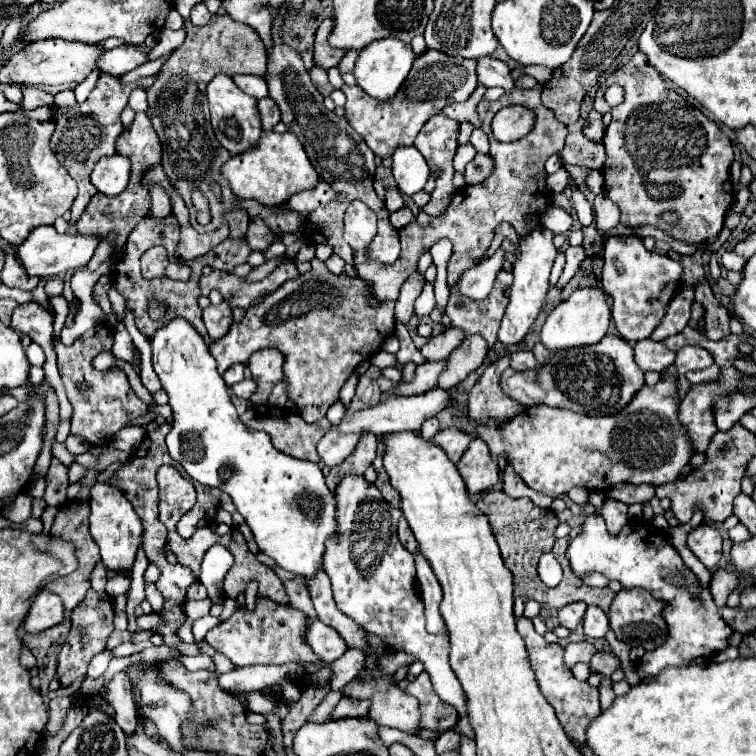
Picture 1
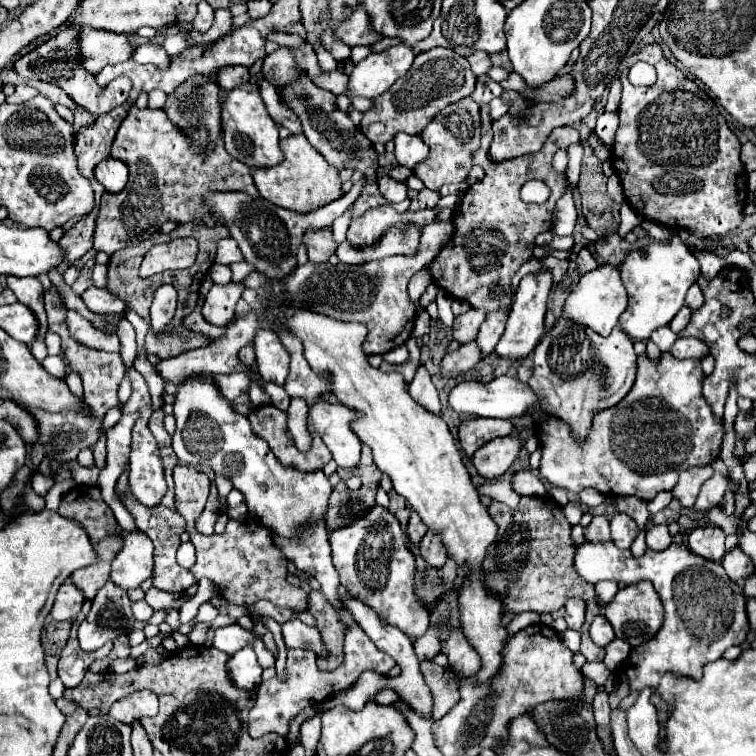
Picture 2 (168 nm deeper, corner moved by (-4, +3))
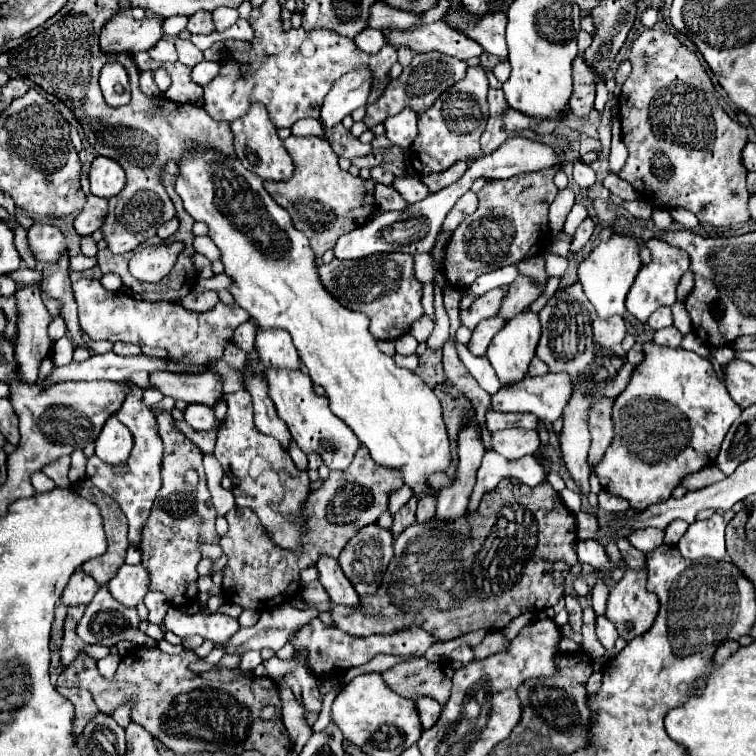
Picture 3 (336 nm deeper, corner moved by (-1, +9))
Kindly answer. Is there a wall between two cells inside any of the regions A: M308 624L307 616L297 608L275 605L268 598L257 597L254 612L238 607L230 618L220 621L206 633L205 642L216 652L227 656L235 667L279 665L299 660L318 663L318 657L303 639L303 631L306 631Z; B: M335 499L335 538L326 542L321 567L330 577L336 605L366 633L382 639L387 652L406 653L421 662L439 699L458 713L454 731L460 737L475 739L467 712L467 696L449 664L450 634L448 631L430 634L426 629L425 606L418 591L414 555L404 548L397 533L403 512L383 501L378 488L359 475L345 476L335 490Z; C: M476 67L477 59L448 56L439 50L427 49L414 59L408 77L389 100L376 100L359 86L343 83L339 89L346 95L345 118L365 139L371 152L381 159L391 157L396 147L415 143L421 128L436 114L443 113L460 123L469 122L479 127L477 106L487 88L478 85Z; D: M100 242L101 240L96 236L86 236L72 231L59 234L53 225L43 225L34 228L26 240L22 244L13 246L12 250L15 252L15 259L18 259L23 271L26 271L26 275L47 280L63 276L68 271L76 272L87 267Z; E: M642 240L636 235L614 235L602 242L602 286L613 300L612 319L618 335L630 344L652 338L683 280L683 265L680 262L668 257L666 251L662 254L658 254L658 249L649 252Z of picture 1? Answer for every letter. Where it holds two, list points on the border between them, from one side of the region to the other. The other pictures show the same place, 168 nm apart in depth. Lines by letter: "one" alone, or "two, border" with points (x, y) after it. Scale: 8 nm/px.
A: one
B: one
C: two, border (478, 85), (464, 101), (454, 102), (446, 106), (442, 110), (443, 112)
D: one
E: one

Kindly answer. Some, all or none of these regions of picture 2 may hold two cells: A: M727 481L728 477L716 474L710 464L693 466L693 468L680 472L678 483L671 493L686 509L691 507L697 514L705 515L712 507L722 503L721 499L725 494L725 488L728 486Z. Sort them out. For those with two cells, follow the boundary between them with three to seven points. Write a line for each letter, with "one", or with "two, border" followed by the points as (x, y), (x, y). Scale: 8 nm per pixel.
A: two, border (715, 473), (701, 485), (692, 507)

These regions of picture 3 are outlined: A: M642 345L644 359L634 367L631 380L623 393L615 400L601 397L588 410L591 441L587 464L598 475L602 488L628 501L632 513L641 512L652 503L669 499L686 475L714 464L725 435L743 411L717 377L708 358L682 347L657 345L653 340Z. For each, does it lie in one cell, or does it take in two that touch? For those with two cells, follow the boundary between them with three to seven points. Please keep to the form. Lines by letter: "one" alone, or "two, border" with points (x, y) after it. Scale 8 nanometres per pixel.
A: two, border (614, 400), (611, 407), (613, 438), (599, 462), (592, 468)

